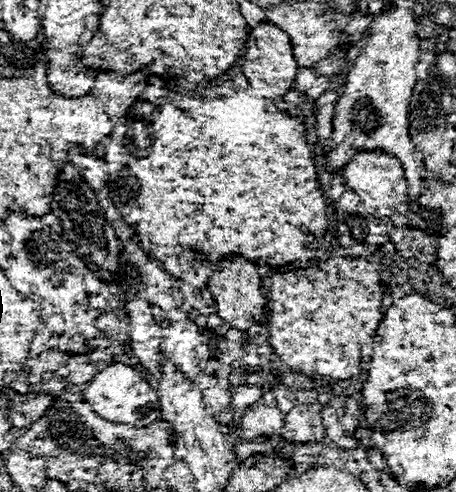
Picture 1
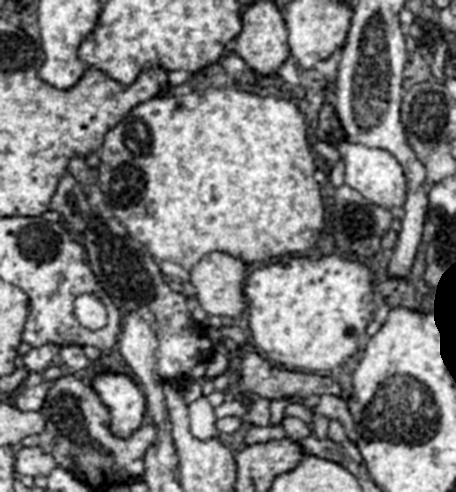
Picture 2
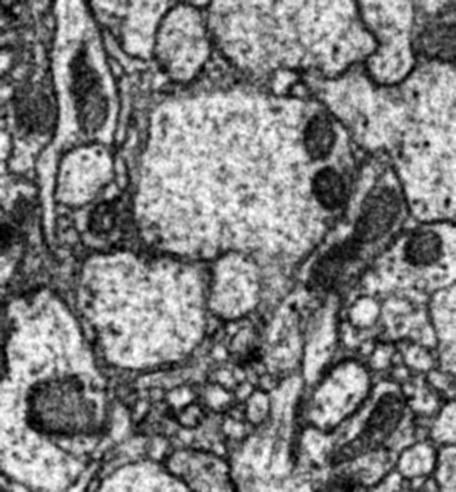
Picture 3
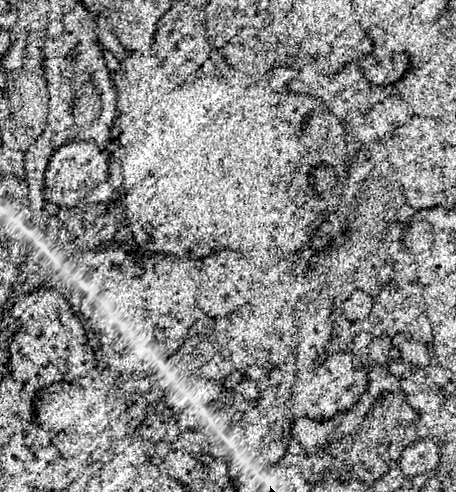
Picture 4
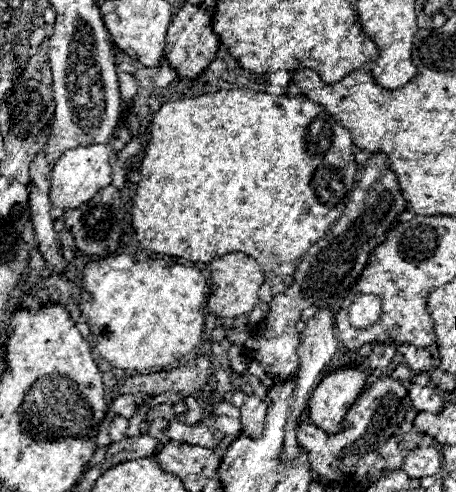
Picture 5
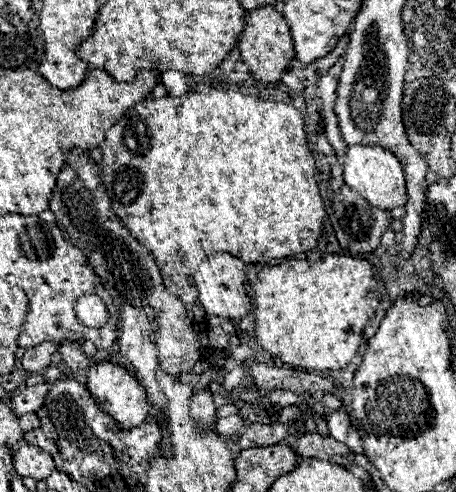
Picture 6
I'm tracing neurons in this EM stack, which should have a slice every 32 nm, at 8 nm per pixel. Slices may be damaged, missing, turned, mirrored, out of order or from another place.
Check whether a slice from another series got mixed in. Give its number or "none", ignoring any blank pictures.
none

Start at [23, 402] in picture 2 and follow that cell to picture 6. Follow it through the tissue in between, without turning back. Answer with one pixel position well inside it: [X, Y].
[28, 401]

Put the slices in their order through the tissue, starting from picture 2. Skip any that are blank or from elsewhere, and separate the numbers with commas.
2, 5, 6, 3, 4, 1

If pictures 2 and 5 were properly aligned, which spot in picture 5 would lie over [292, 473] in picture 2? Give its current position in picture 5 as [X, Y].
[163, 473]

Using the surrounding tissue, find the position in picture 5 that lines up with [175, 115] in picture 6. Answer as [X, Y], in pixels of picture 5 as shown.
[280, 115]

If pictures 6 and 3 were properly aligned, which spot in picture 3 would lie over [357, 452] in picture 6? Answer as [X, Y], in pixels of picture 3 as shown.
[103, 454]

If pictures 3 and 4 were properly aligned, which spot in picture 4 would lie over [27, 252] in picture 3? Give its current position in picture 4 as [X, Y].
[31, 257]

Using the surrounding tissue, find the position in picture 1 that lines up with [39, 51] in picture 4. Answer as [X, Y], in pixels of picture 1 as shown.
[421, 51]

